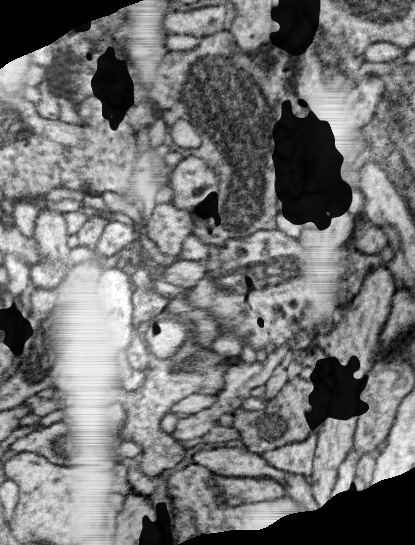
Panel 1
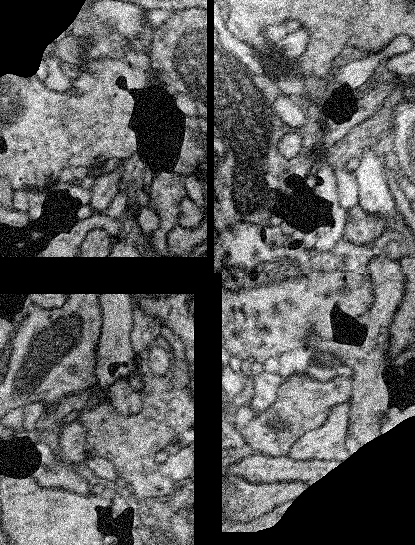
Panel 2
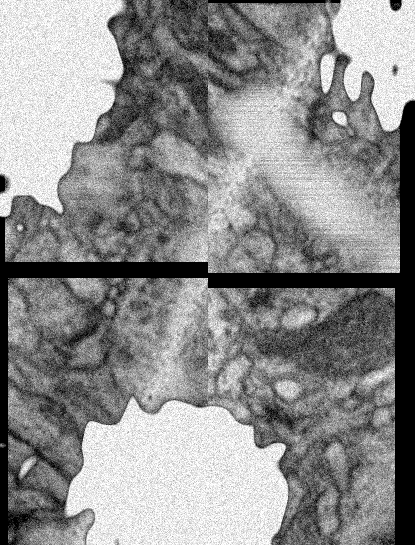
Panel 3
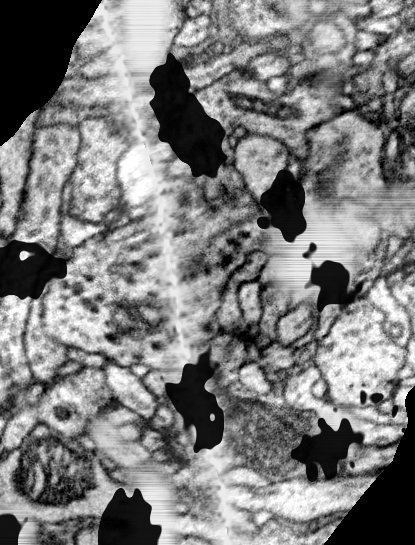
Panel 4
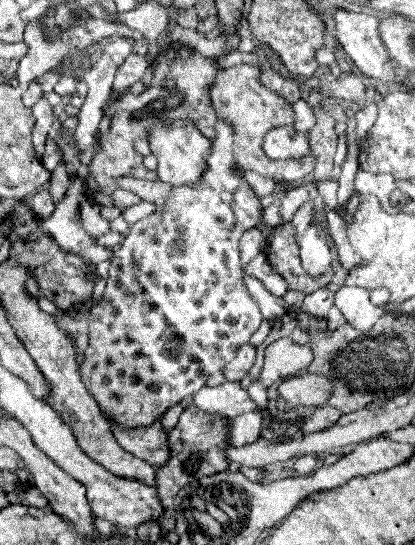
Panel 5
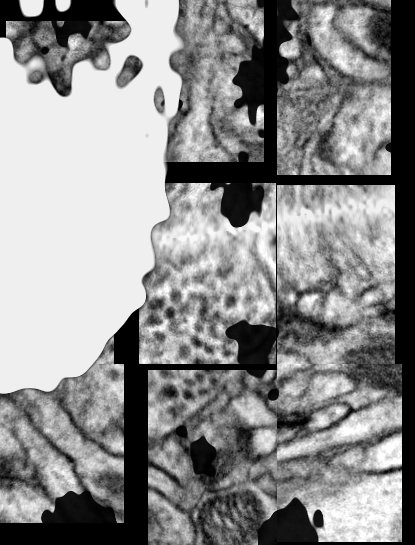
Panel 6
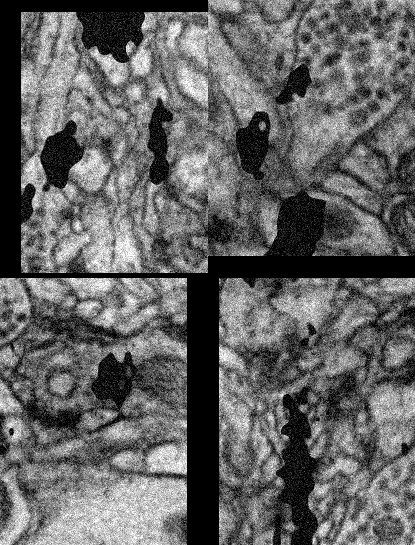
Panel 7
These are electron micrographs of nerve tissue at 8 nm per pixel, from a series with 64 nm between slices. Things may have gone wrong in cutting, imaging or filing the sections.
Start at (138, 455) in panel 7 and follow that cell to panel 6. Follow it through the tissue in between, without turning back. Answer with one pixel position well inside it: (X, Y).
(350, 455)

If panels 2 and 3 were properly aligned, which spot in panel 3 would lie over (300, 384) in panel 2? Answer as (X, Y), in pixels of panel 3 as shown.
(76, 324)

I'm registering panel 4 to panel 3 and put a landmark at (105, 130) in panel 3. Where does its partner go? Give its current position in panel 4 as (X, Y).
(241, 94)

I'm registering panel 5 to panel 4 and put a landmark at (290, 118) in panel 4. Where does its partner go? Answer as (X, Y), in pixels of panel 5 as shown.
(175, 105)

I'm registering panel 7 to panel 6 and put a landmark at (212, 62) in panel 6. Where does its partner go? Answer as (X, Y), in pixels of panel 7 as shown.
(59, 101)

